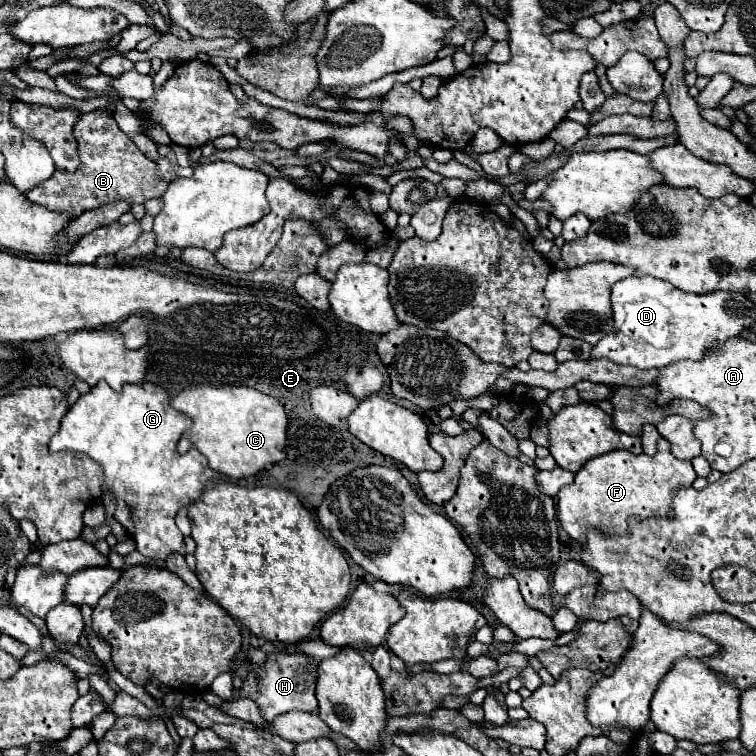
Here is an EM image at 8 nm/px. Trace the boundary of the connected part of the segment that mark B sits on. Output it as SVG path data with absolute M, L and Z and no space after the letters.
M93 110L81 114L75 124L75 138L79 144L81 166L75 174L55 170L55 174L27 192L27 200L45 206L53 212L65 212L69 218L77 218L87 210L95 210L103 204L127 200L129 204L143 204L151 198L159 198L167 182L157 176L157 164L139 152L139 148L119 130L107 110Z

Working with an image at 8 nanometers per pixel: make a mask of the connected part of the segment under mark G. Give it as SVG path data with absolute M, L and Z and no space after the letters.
M101 380L97 386L91 388L89 394L79 396L79 400L63 416L59 432L49 442L49 450L81 452L87 454L91 460L95 460L105 474L103 492L109 492L117 504L115 520L127 530L129 538L137 546L137 552L141 552L145 558L165 560L169 552L185 554L183 534L175 526L175 516L183 506L199 499L199 494L203 492L203 476L207 470L203 466L201 452L189 450L187 454L177 454L175 450L181 434L189 426L191 420L169 406L169 396L163 388L145 382L145 384L125 384L121 392L115 392L113 388L109 388L107 382Z

